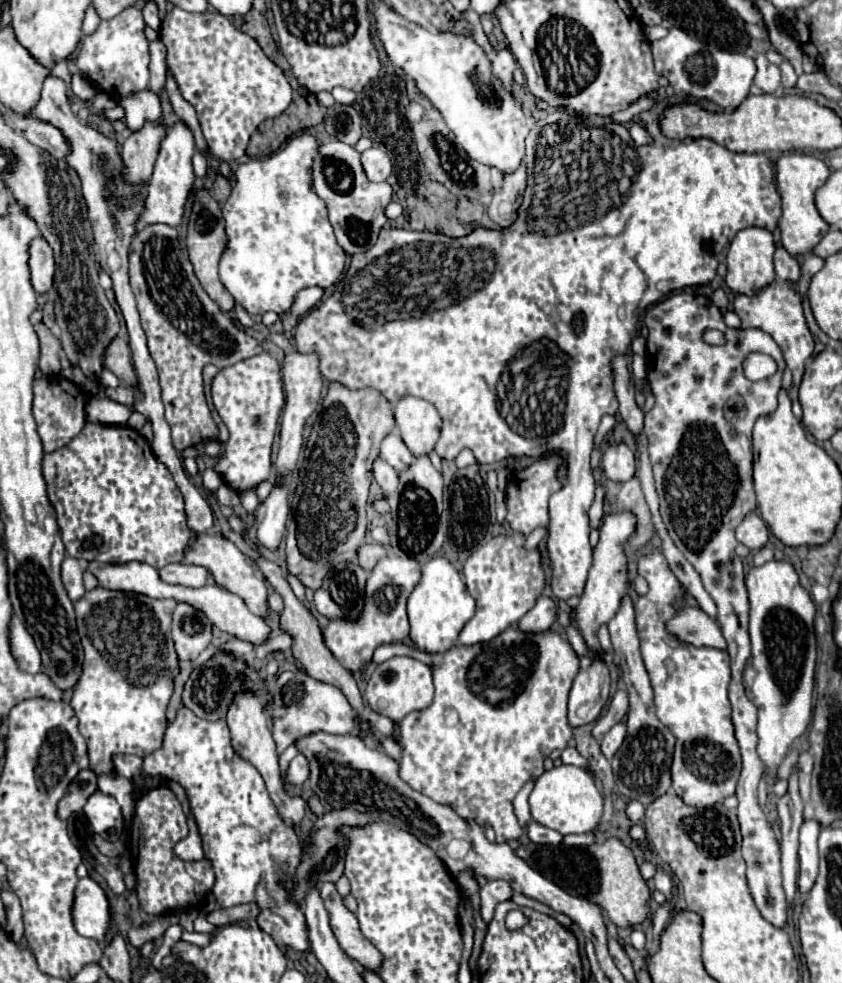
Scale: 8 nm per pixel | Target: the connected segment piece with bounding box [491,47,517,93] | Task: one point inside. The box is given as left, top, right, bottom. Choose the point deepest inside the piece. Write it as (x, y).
(503, 66)

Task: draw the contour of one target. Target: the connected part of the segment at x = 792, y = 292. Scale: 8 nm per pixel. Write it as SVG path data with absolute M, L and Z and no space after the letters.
M807 255L803 265L801 265L801 279L799 281L795 281L795 283L793 281L773 281L771 285L767 285L759 293L737 295L733 301L733 311L739 315L743 329L749 329L749 327L763 329L781 347L785 363L793 373L793 385L795 387L799 387L805 363L813 357L813 351L815 351L815 341L813 341L813 335L811 335L807 321L805 321L805 315L803 315L803 297L807 293L811 277L823 267L823 263L825 261L821 257Z

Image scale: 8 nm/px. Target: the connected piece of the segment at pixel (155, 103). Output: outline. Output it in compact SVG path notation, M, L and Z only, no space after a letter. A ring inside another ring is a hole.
M141 91L131 97L119 99L119 105L125 109L125 123L131 131L139 131L147 121L159 121L161 119L161 103L155 93Z

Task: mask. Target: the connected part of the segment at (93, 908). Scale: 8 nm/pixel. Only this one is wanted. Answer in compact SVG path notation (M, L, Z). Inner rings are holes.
M91 877L79 879L75 889L73 903L73 921L75 929L83 937L103 941L111 927L111 909L109 899L103 887Z

